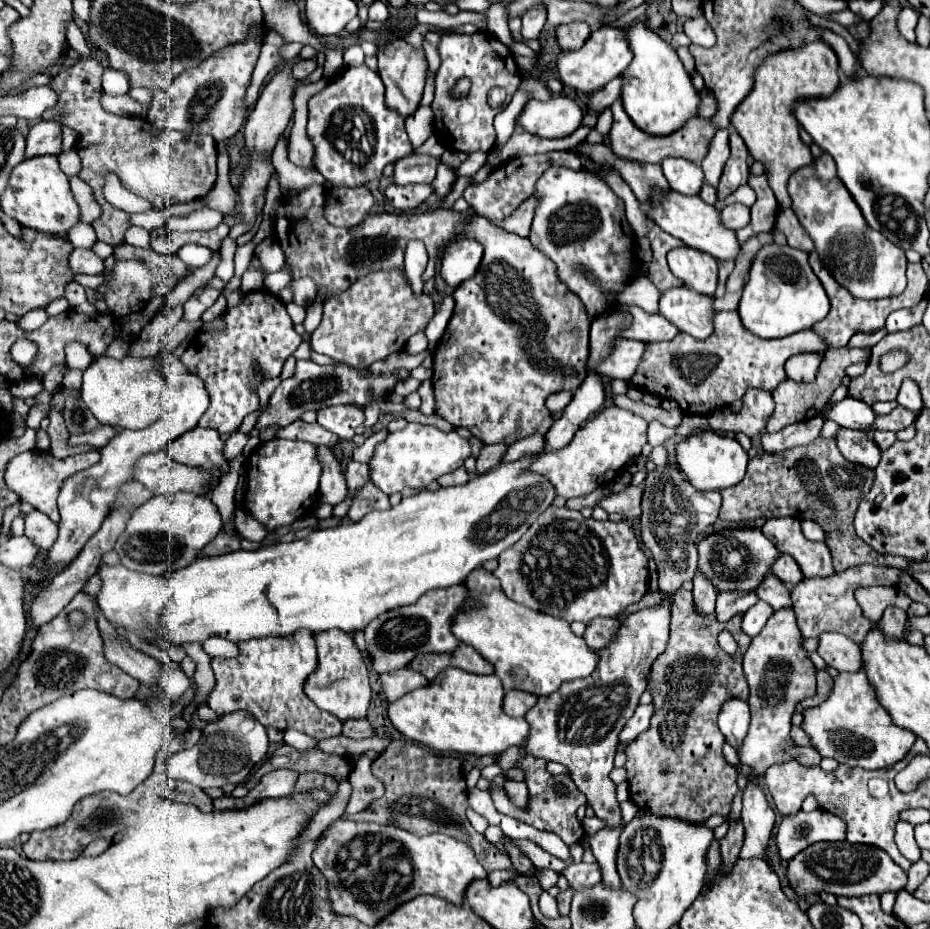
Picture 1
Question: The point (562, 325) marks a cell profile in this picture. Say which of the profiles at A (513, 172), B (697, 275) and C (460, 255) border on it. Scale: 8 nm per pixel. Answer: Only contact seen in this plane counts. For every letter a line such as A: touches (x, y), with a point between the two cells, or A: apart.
A: touches (485, 217)
B: apart
C: touches (480, 260)

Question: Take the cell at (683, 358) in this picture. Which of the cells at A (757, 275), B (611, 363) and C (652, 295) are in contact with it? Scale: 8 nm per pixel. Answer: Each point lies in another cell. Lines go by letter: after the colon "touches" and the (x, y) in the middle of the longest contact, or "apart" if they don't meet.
A: touches (764, 338)
B: touches (643, 357)
C: apart

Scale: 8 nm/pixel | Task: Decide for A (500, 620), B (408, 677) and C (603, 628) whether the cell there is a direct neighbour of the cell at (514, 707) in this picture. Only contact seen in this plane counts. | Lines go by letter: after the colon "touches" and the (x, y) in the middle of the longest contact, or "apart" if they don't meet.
A: touches (523, 690)
B: apart
C: apart

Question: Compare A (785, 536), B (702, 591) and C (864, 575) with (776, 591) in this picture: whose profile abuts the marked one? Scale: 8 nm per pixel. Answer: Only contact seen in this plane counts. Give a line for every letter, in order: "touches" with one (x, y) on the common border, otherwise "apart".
A: apart
B: apart
C: touches (791, 598)

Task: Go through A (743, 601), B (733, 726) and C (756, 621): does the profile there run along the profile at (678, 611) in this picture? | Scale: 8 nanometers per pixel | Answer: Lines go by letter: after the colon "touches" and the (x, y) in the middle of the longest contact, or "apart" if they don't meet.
A: touches (728, 618)
B: touches (720, 710)
C: touches (742, 628)

